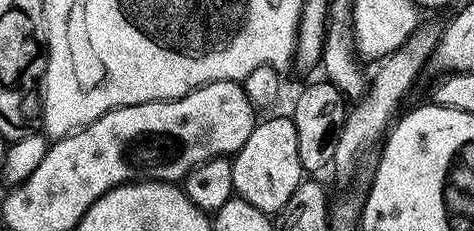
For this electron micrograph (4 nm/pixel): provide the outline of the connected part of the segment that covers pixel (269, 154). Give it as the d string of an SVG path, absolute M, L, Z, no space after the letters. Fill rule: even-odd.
M288 115L269 116L258 119L251 130L251 138L232 157L233 190L240 199L251 202L255 210L270 214L281 211L283 206L295 194L295 186L303 179L299 162L299 142L295 142L295 126Z

